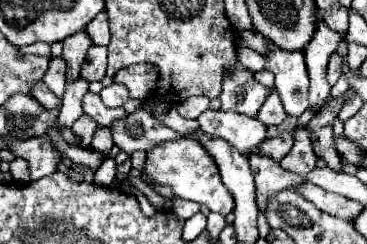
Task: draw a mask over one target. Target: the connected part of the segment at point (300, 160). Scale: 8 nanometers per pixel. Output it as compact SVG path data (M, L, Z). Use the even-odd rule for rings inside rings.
M310 108L308 112L302 114L302 118L298 120L298 130L294 134L294 146L292 150L280 160L280 166L284 170L290 170L302 178L306 178L314 168L316 168L316 156L312 152L312 144L308 144L308 134L304 132L304 124L308 122L308 118L312 118L318 110Z

